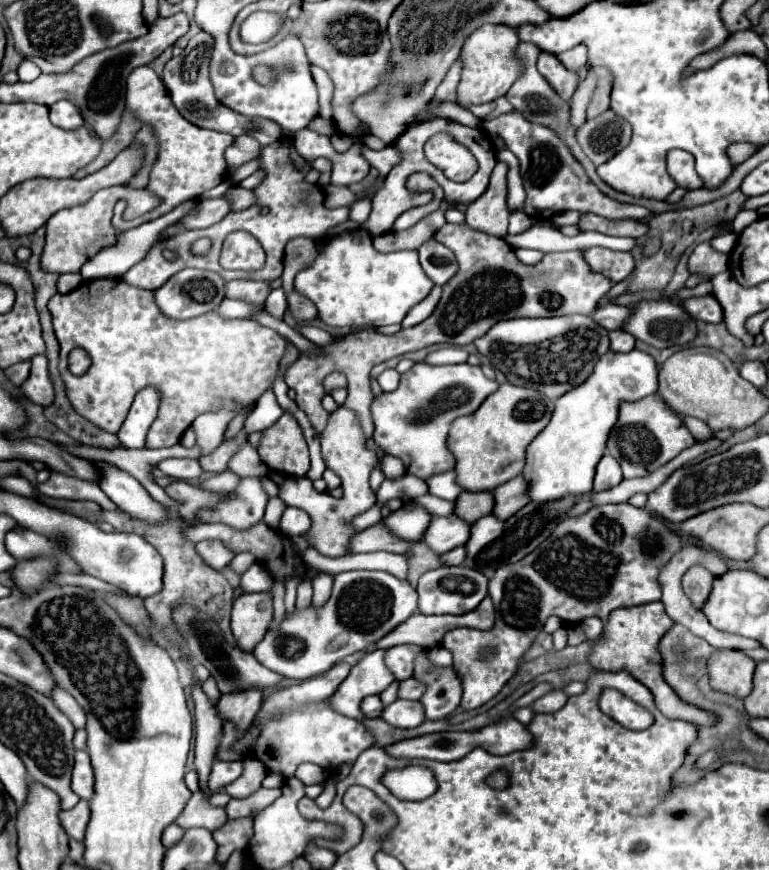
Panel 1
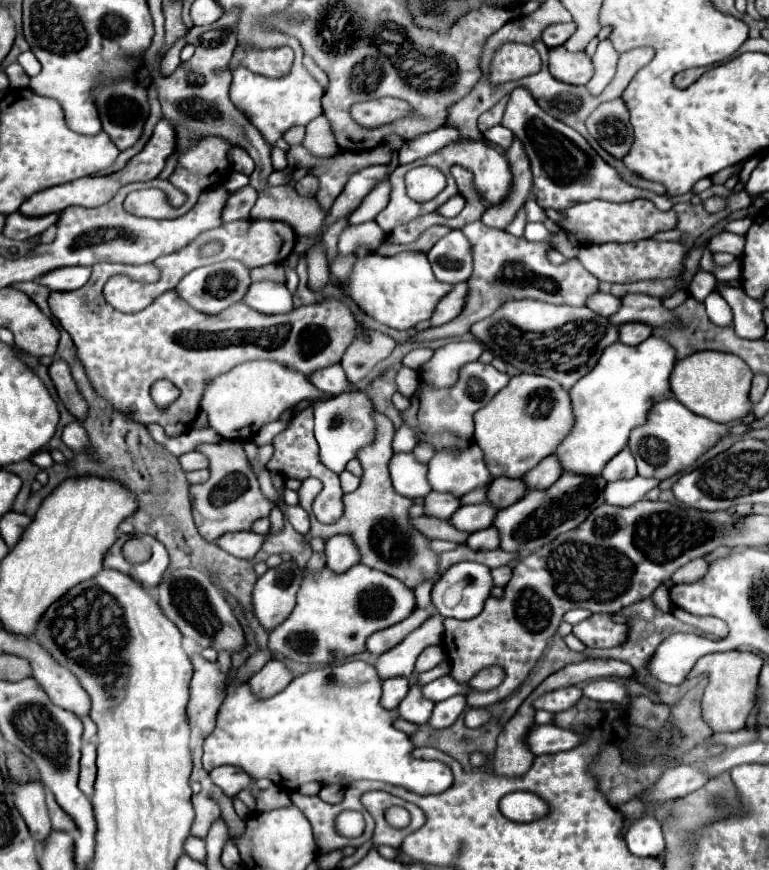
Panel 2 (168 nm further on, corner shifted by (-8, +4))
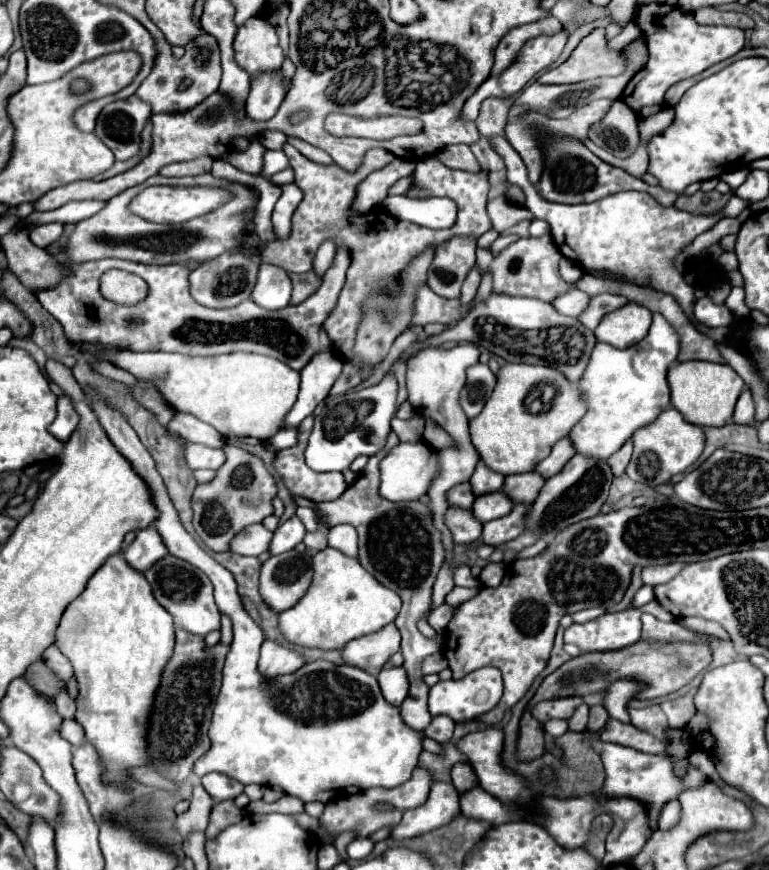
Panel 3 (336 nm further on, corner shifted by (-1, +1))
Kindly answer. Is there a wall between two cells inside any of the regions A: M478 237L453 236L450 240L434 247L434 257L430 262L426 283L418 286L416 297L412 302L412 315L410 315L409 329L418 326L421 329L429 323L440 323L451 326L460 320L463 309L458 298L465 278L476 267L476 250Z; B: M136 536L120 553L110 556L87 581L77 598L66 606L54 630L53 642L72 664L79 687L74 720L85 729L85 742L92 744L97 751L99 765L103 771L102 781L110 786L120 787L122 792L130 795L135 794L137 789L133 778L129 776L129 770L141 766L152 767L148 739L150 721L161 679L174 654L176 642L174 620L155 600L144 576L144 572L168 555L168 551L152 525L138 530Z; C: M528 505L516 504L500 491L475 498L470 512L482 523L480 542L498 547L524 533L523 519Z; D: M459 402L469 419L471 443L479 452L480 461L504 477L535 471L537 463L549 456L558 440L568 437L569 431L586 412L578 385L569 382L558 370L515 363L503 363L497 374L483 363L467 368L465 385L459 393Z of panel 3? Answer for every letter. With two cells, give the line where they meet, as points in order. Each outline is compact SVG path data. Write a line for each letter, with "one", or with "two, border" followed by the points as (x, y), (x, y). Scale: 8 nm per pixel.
A: two, border (426, 282), (438, 295), (457, 299)
B: two, border (121, 553), (122, 557), (133, 568), (143, 574)
C: two, border (514, 503), (506, 515), (485, 521), (482, 524)
D: two, border (496, 374), (496, 383), (484, 406), (476, 415), (469, 419)

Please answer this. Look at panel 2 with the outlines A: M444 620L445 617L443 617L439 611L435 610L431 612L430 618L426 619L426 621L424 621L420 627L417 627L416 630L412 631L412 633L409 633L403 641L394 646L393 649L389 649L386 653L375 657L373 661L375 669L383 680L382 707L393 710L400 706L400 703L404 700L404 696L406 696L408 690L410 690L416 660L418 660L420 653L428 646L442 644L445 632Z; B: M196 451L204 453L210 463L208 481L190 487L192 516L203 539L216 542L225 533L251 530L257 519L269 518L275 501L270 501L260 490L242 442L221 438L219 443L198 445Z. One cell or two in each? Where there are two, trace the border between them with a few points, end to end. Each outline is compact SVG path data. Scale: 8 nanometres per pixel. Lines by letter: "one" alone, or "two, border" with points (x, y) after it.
A: two, border (411, 679), (398, 675), (389, 676), (383, 680)
B: one

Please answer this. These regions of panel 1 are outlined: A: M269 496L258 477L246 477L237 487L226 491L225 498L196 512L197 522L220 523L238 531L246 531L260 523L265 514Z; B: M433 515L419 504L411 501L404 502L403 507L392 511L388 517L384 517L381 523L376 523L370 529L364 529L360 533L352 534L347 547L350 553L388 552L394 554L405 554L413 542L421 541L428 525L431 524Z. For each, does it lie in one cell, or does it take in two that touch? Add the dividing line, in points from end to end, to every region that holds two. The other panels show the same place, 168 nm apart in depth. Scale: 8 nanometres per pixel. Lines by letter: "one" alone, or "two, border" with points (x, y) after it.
A: one
B: two, border (381, 523), (396, 537), (412, 542)

